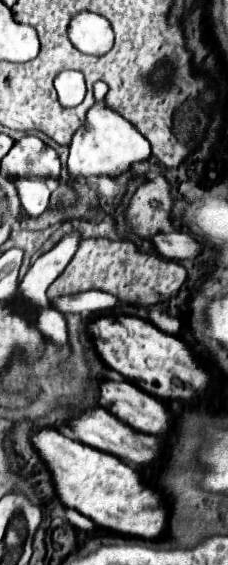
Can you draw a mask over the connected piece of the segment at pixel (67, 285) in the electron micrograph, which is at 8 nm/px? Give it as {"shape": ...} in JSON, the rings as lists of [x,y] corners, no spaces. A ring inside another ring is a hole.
{"shape":[[[88,238],[80,242],[80,250],[66,266],[66,270],[48,288],[50,302],[80,294],[86,290],[104,290],[126,302],[138,302],[154,306],[168,300],[186,280],[186,268],[174,260],[166,260],[156,254],[142,252],[134,242],[108,240],[108,238]]]}

